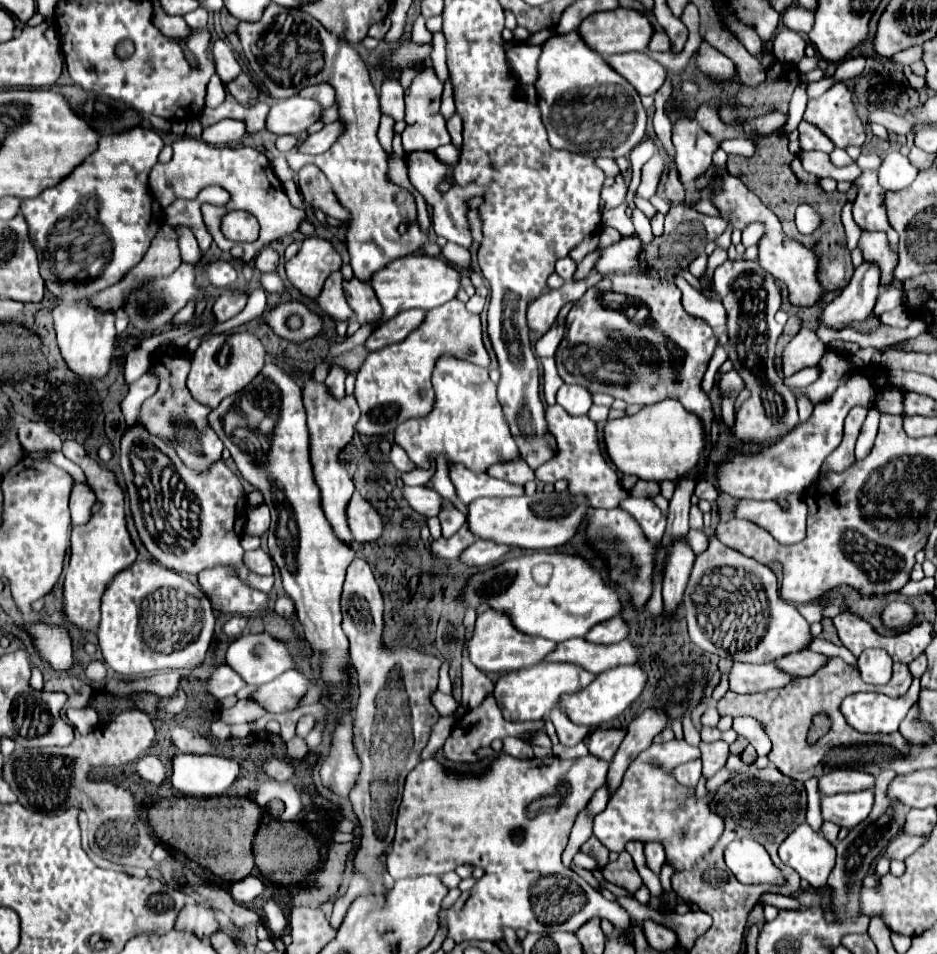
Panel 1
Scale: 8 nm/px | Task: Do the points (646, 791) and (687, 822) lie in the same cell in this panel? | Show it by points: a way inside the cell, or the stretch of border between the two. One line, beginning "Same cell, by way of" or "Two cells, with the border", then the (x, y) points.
Same cell, by way of (657, 809), (680, 824)

